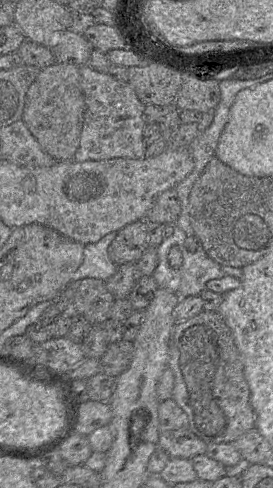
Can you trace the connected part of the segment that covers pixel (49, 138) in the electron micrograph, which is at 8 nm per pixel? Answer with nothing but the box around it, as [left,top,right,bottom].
[21,61,84,161]

